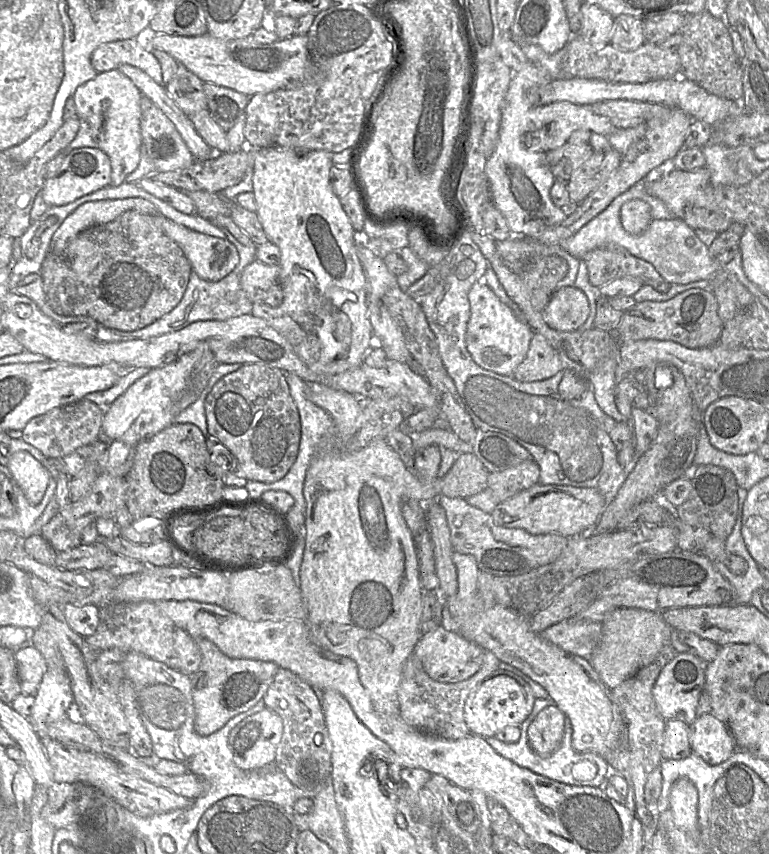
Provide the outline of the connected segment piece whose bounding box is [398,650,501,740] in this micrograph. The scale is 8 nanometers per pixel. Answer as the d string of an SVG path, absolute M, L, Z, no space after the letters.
M484 650L483 664L473 676L462 682L441 683L429 677L420 659L414 653L411 654L404 664L398 690L401 718L420 732L447 740L458 740L472 735L465 720L465 704L483 681L500 669L500 664L501 661L491 651Z

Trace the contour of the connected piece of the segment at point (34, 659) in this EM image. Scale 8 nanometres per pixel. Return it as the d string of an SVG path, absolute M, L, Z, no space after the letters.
M33 645L15 652L21 693L35 695L47 670L47 663Z

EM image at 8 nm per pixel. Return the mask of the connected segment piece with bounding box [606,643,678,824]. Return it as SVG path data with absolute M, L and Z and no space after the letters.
M671 643L667 644L649 665L641 668L615 689L610 690L612 703L620 713L620 736L618 747L607 755L606 761L614 773L619 773L626 779L628 792L625 797L625 806L640 824L643 824L646 813L644 785L649 774L657 767L660 769L666 728L666 720L657 709L652 689L662 668L677 655Z

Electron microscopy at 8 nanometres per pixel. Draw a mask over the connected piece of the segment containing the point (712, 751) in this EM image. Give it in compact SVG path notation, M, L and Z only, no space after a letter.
M713 714L697 716L689 727L691 750L706 763L721 764L735 752L730 732Z

